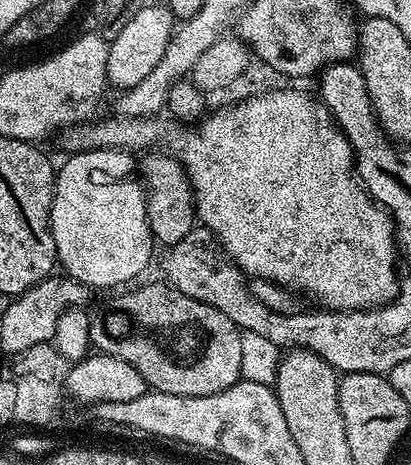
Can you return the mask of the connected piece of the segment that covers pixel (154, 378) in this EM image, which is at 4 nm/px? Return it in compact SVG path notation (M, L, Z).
M168 282L161 284L145 284L142 288L130 287L130 292L122 291L98 316L91 319L91 344L98 353L106 356L118 356L123 362L131 362L139 374L143 374L146 385L150 389L179 394L180 396L206 396L219 394L237 383L241 377L242 331L227 318L227 314L219 314L215 306L207 306L207 302L199 302L195 298L187 298L179 290L175 290Z

